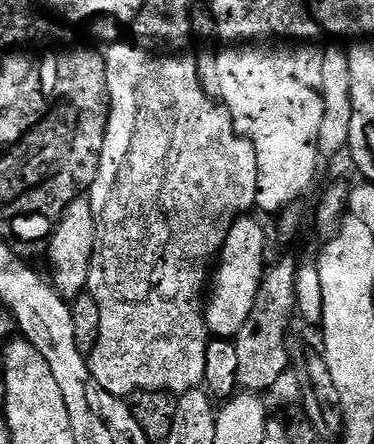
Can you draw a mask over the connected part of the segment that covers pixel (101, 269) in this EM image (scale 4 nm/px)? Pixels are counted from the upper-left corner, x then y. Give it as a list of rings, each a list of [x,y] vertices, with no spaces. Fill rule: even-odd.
[[[114,43],[105,50],[108,71],[108,95],[110,114],[104,135],[104,147],[100,167],[93,185],[88,190],[92,203],[92,215],[96,219],[96,247],[92,255],[92,267],[88,275],[88,293],[100,307],[100,339],[88,355],[90,374],[96,383],[114,397],[130,398],[134,393],[168,393],[181,395],[190,389],[199,388],[204,382],[204,355],[208,344],[208,330],[204,312],[204,294],[208,289],[208,278],[212,273],[218,252],[222,250],[228,231],[239,217],[249,214],[256,206],[258,190],[258,164],[256,151],[247,137],[236,131],[230,110],[225,104],[210,97],[198,78],[198,63],[190,57],[157,57],[130,45]]]

